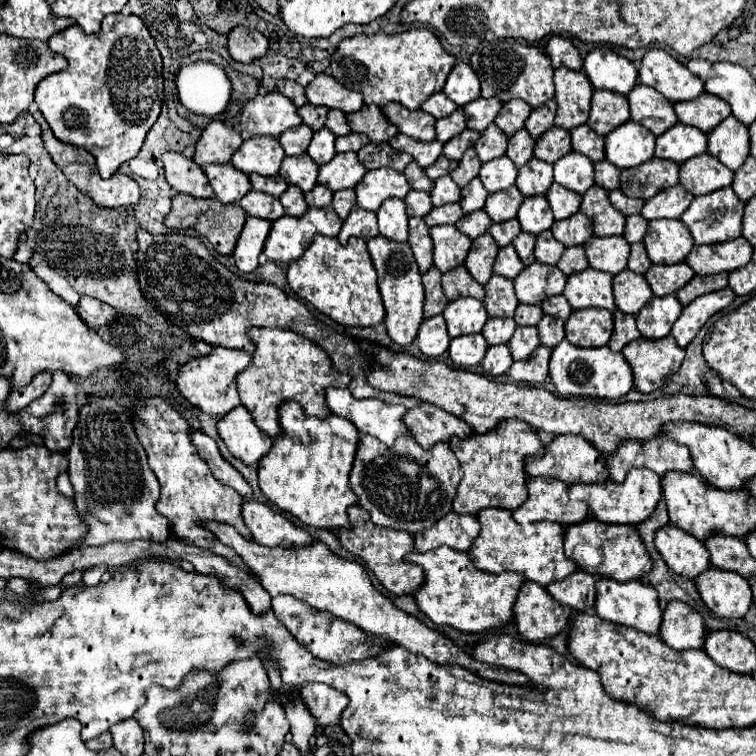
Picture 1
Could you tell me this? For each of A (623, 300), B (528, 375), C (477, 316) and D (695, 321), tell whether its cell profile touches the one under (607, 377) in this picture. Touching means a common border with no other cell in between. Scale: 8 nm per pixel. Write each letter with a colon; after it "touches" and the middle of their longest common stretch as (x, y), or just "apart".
A: apart
B: touches (548, 362)
C: apart
D: apart

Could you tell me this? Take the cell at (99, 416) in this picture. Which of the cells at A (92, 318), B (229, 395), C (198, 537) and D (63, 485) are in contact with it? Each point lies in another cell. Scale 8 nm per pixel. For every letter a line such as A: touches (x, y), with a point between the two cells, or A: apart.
A: apart
B: apart
C: touches (155, 476)
D: touches (71, 483)

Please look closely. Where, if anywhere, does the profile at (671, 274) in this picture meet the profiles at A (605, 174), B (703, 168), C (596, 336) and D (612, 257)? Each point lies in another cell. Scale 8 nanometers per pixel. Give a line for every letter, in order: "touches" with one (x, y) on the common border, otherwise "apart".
A: apart
B: apart
C: apart
D: apart

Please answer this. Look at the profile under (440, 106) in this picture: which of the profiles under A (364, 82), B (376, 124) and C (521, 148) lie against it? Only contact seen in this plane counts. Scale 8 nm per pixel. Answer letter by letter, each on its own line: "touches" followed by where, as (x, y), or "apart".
A: touches (429, 96)
B: apart
C: apart

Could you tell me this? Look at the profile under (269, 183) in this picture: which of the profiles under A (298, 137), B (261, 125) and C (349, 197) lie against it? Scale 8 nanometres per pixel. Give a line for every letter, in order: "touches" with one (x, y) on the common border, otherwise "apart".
A: apart
B: apart
C: apart

